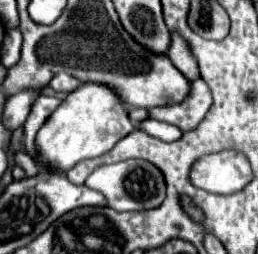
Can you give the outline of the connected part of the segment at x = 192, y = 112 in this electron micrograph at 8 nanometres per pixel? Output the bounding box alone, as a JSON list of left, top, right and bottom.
[148,78,210,132]

